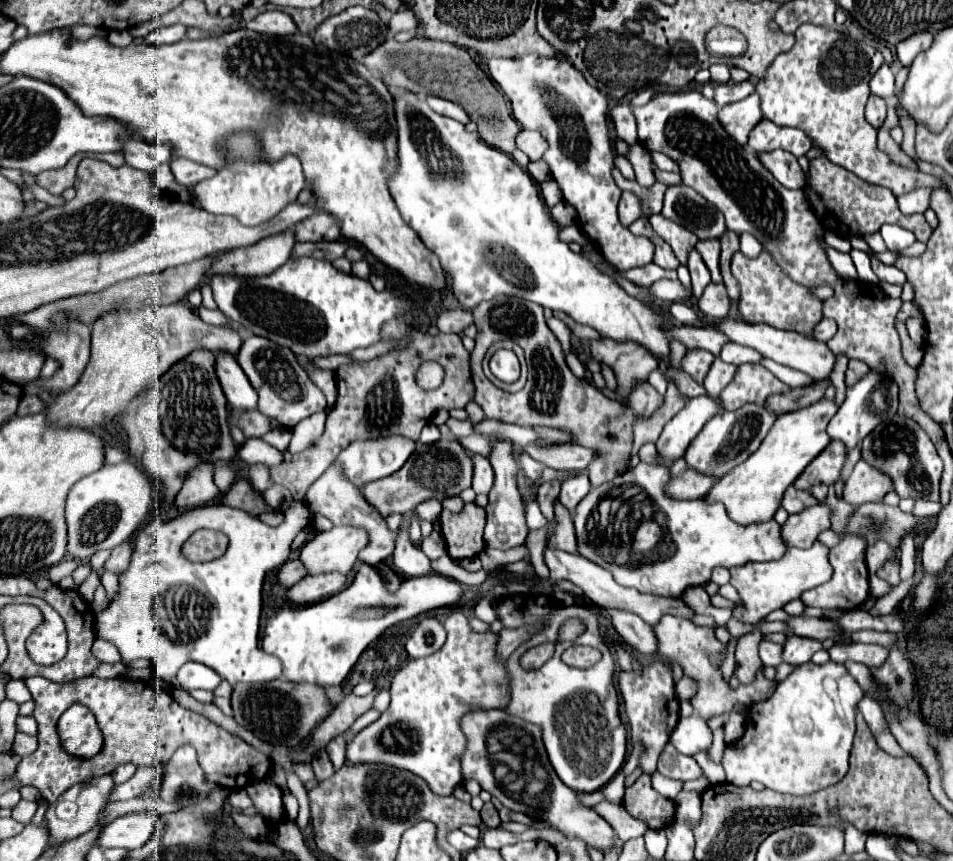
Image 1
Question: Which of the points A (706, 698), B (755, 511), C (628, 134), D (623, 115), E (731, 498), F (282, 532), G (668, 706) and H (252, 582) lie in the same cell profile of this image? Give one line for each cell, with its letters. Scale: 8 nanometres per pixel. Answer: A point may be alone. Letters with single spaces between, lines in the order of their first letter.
A
B E
C D
F H
G

